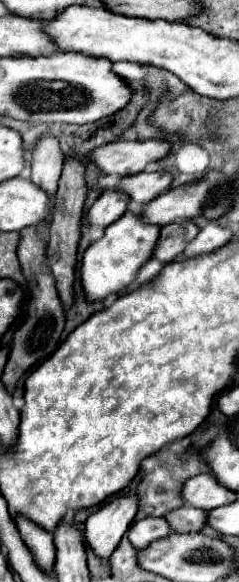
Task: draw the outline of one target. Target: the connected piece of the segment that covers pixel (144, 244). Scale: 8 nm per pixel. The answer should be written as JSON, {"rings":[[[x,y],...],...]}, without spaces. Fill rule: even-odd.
{"rings":[[[127,211],[121,219],[105,229],[105,235],[91,243],[81,261],[81,283],[89,301],[105,299],[109,293],[121,293],[131,281],[135,281],[139,269],[153,257],[153,249],[159,241],[159,225],[143,221],[141,213]]]}

